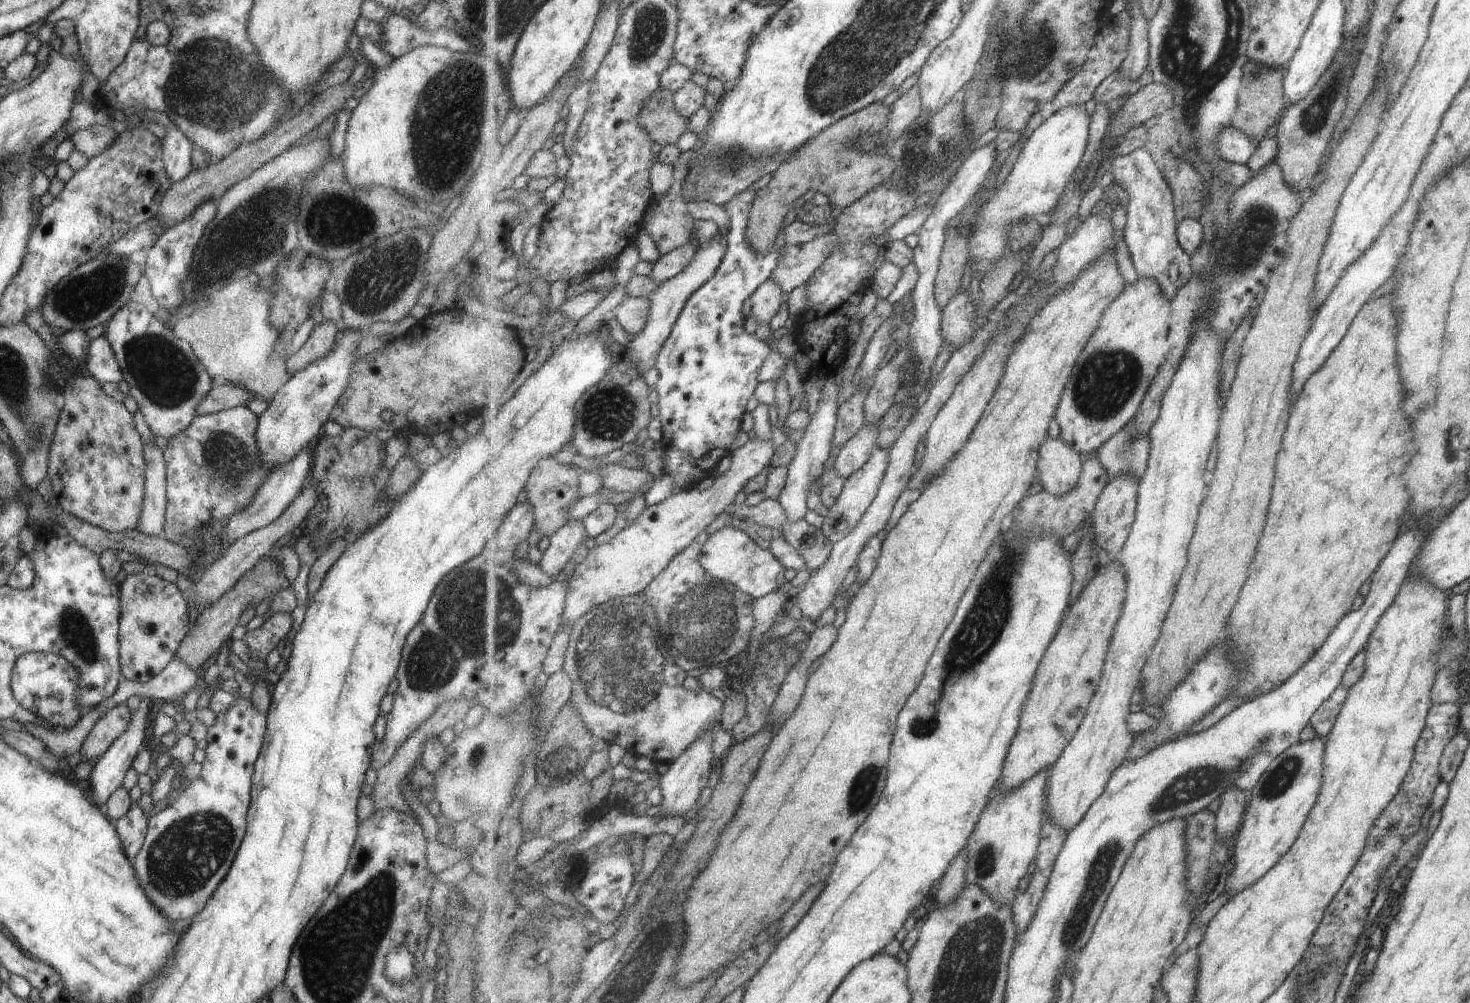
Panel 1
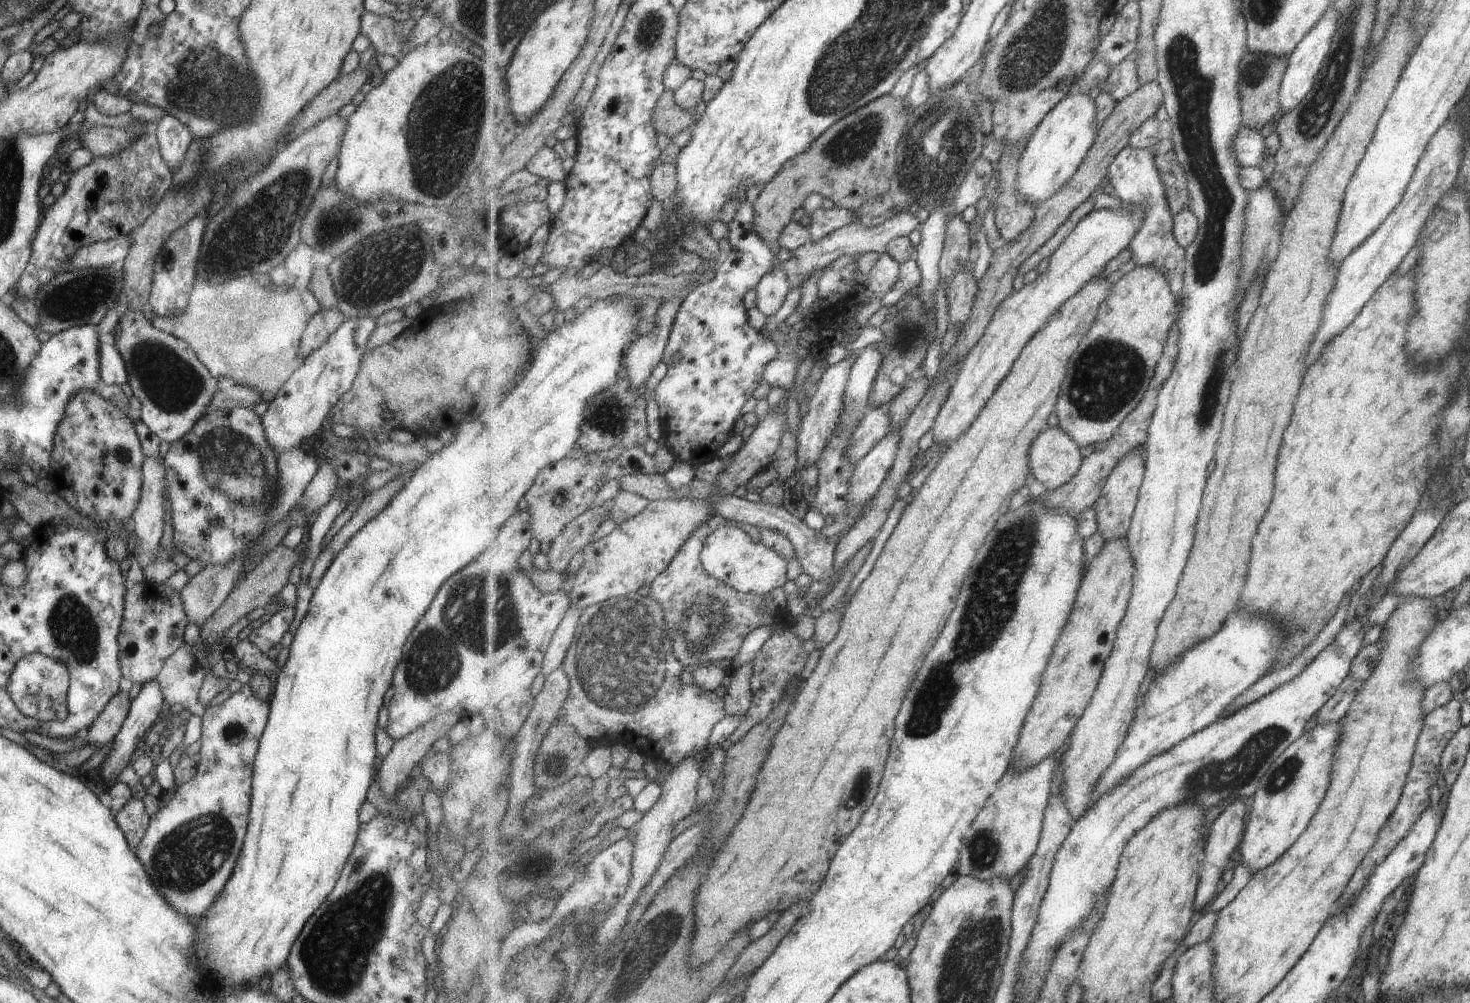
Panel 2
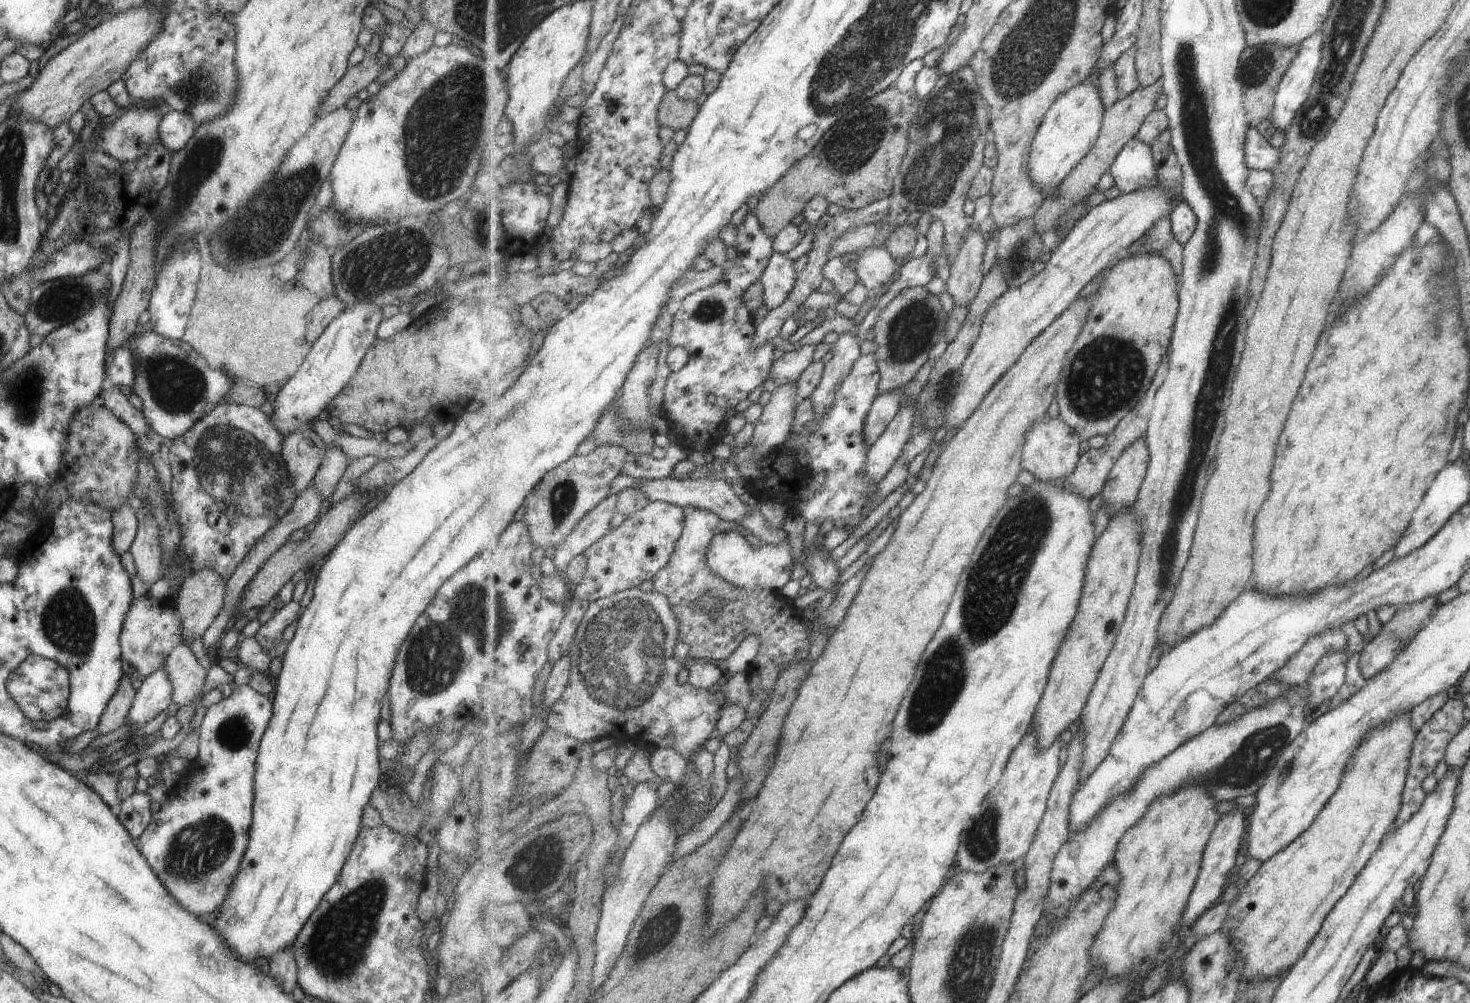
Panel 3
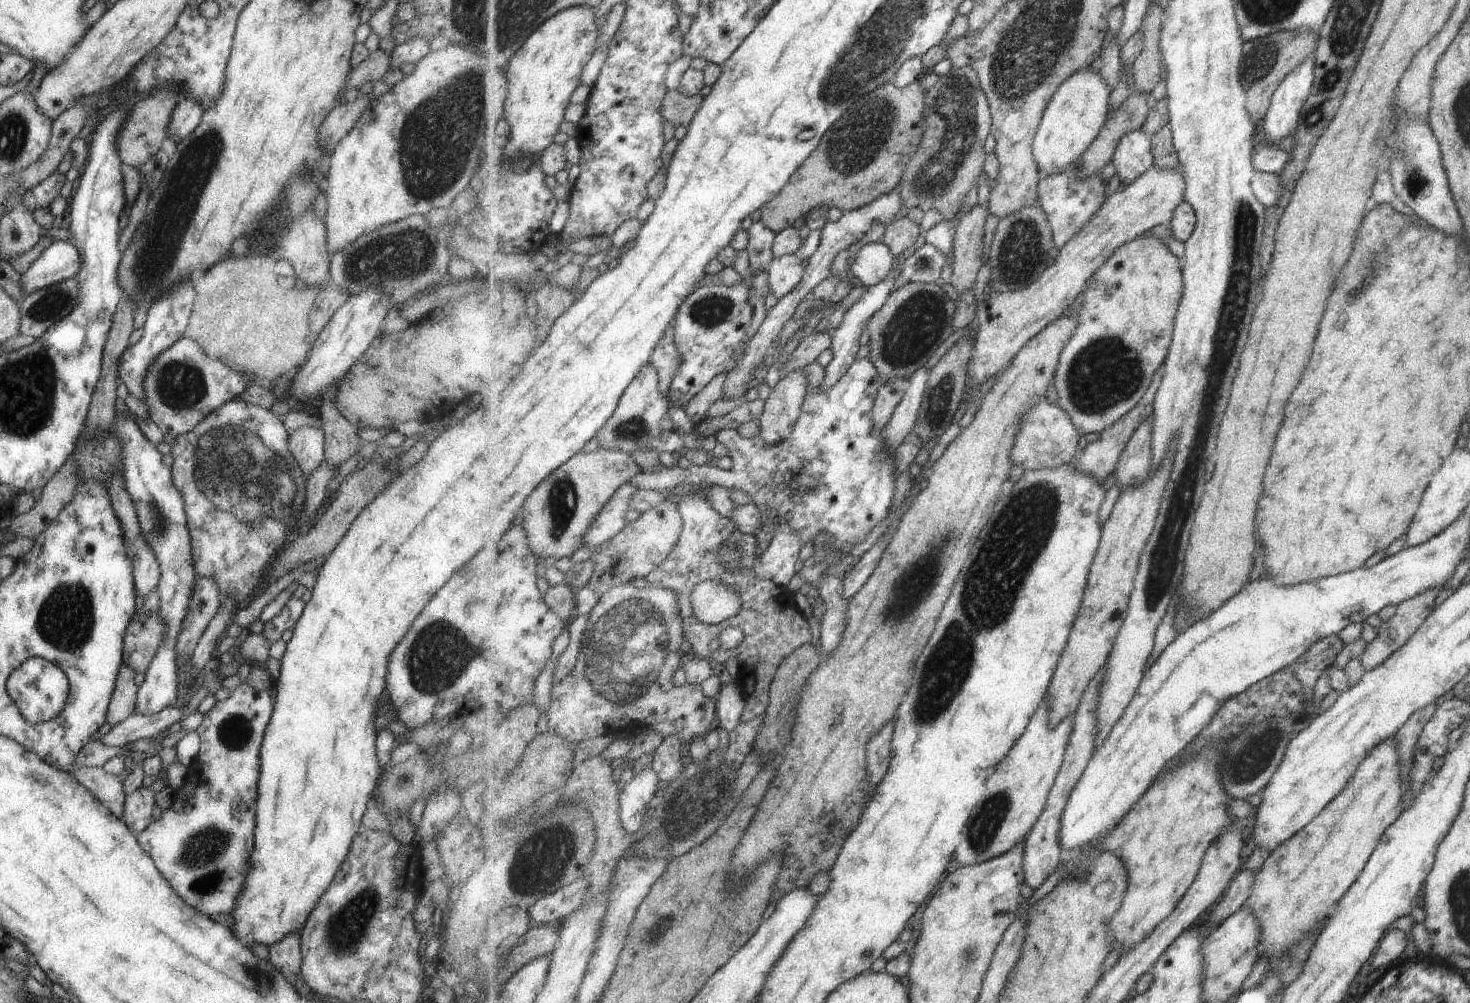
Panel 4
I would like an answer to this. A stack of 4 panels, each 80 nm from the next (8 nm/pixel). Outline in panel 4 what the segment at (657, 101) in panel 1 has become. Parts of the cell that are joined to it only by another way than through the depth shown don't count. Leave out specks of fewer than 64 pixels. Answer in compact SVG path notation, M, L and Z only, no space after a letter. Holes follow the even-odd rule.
M670 90L664 98L664 105L662 106L663 118L675 128L677 126L688 127L697 116L704 100L705 98L700 95L688 97L678 90Z

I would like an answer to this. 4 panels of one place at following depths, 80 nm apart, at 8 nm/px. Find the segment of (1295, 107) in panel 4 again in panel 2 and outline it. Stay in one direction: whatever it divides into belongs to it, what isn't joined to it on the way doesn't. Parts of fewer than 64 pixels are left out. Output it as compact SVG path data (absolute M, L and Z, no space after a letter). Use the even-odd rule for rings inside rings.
M1331 4L1324 10L1320 19L1317 19L1315 26L1305 34L1303 40L1293 49L1293 52L1287 55L1287 68L1284 70L1279 92L1279 101L1286 113L1299 105L1316 84L1316 78L1330 52L1337 22L1338 10Z

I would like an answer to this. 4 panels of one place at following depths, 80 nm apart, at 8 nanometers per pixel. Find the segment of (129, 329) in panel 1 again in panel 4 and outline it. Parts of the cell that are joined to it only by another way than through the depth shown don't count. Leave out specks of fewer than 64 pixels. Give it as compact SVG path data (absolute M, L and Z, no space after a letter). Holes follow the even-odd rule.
M181 337L146 366L142 393L150 420L162 434L176 437L189 432L221 403L235 399L249 381L252 381L249 376L231 370L220 361L209 359L189 337Z

